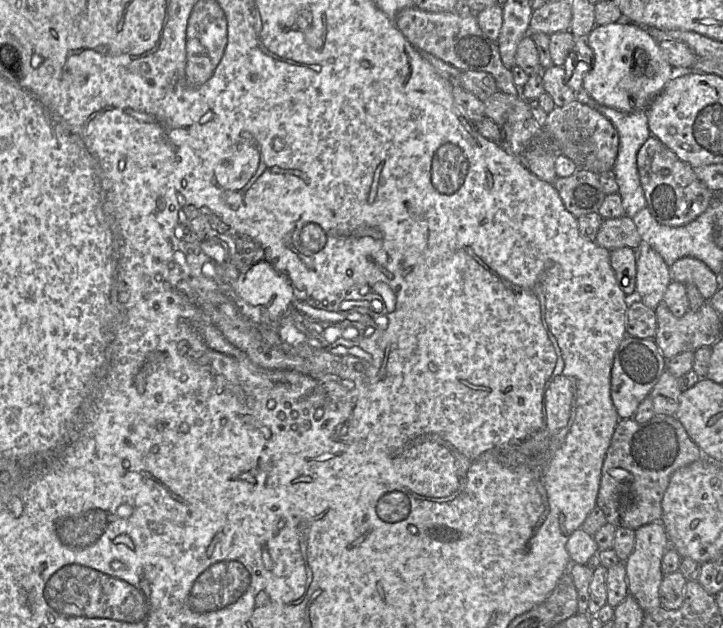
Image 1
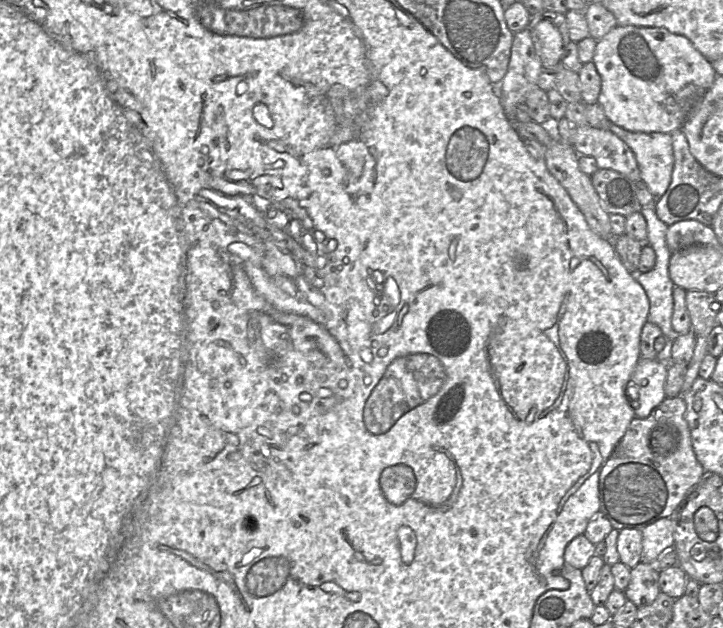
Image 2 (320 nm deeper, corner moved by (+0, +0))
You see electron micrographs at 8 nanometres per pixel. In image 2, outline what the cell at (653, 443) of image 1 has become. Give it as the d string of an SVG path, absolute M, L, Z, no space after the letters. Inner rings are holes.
M677 396L666 397L647 418L634 417L602 467L599 475L599 511L615 530L628 528L642 531L657 520L670 517L687 493L697 486L705 470L696 458L685 414L683 396Z

